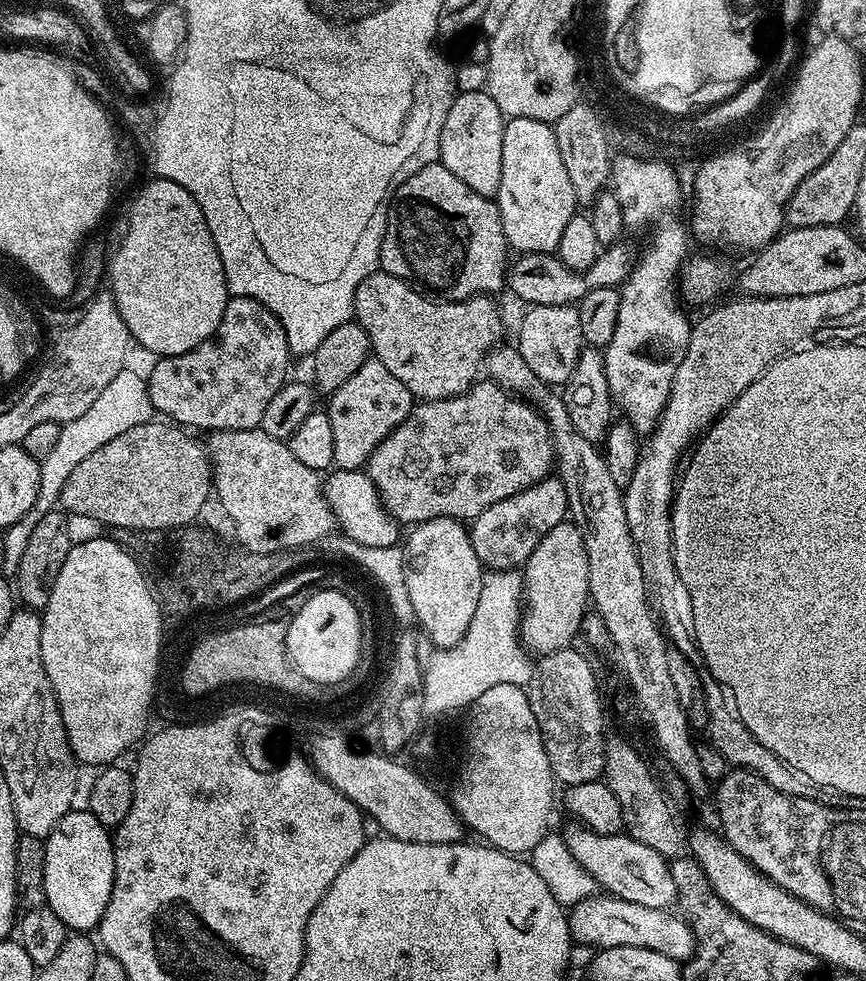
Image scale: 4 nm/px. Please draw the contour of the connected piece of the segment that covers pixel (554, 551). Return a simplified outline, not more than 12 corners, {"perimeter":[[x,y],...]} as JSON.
{"perimeter":[[571,522],[522,566],[521,644],[569,647],[590,611],[590,566]]}

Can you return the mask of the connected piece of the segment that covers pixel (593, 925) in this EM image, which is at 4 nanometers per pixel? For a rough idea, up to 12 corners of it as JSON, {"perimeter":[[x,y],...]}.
{"perimeter":[[607,894],[573,905],[568,928],[595,950],[696,953],[683,916]]}

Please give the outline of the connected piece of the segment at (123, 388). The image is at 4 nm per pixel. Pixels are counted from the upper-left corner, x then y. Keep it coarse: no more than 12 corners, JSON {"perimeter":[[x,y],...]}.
{"perimeter":[[114,374],[40,461],[34,506],[3,533],[15,577],[28,532],[57,507],[78,462],[153,419],[147,379]]}

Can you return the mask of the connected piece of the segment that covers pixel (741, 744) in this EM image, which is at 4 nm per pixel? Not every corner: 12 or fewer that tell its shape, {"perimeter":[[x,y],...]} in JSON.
{"perimeter":[[705,679],[706,732],[729,765],[791,796],[849,807],[778,758],[736,713],[724,685]]}

